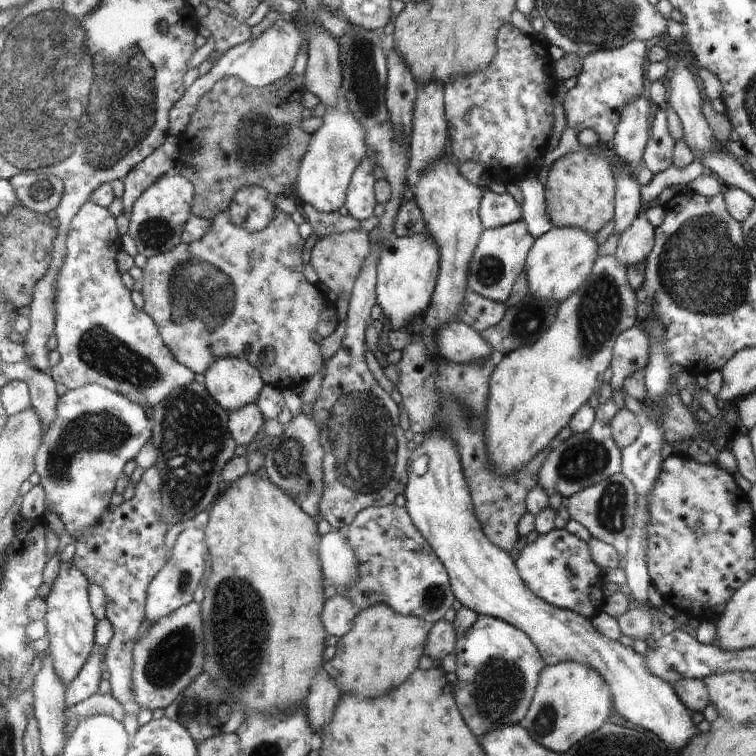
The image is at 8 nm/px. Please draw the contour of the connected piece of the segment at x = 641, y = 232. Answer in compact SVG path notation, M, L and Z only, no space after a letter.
M640 214L619 234L616 257L621 263L632 265L645 261L655 244L655 229Z

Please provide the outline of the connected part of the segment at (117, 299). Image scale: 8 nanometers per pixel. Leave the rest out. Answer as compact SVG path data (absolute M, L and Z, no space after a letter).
M89 201L76 216L68 238L67 260L57 285L56 336L61 361L53 368L52 376L70 390L97 383L127 395L141 406L154 407L176 387L186 387L195 381L195 374L171 354L152 316L144 308L136 308L132 300L133 290L124 284L123 273L118 266L118 252L123 250L122 238L118 218L108 208Z

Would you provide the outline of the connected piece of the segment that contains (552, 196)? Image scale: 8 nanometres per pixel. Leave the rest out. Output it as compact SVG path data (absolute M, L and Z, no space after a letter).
M588 146L558 158L551 166L546 180L545 200L553 226L580 227L596 234L612 219L614 211L614 178L606 158L598 156Z

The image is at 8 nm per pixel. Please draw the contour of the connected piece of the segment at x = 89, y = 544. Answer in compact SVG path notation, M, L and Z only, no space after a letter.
M155 466L150 471L145 472L136 488L137 492L131 500L122 503L119 507L111 506L105 518L96 527L87 529L87 532L76 542L77 553L74 557L75 566L87 575L87 578L91 580L91 584L102 586L108 596L107 619L114 624L116 632L115 638L107 649L106 663L111 677L109 681L113 688L113 696L128 709L127 720L124 724L132 738L135 738L136 734L139 734L141 730L138 720L142 708L136 701L135 682L133 681L133 675L135 674L135 647L140 640L140 632L142 632L140 628L142 628L144 620L147 620L147 604L150 601L149 594L152 580L167 564L165 535L168 530L159 520L162 482Z

